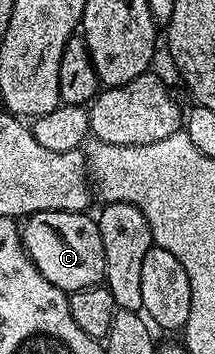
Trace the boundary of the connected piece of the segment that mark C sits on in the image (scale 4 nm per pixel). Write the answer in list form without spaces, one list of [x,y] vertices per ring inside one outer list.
[[[49,210],[31,214],[25,219],[20,233],[26,254],[54,287],[69,294],[103,281],[104,242],[97,221],[89,213]]]

